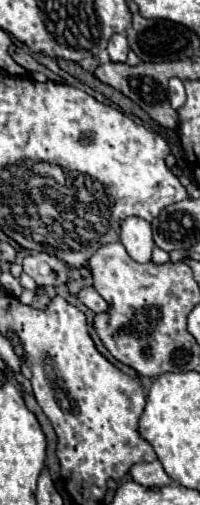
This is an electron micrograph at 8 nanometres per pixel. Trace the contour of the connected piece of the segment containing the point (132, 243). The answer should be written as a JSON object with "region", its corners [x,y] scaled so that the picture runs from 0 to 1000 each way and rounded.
{"region":[[[630,432],[610,444],[600,479],[630,487],[650,511],[670,511],[680,519],[720,523],[720,519],[760,515],[770,475],[760,475],[760,451],[730,436]]]}

